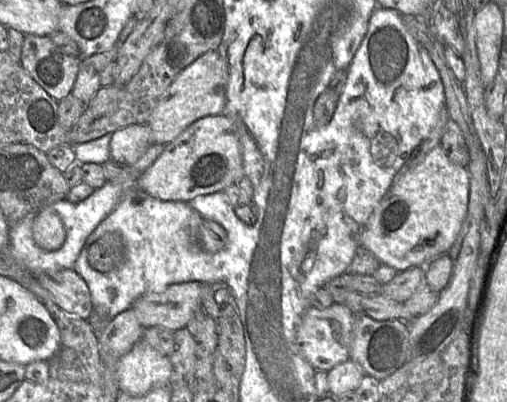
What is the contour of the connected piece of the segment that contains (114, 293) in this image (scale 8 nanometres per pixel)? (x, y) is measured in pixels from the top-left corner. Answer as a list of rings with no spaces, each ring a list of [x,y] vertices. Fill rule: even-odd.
[[[130,189],[89,234],[73,266],[89,288],[93,309],[104,307],[113,319],[142,296],[162,292],[178,283],[204,281],[200,271],[210,265],[204,263],[204,259],[211,255],[206,255],[195,239],[203,220],[189,202],[163,201],[141,189]],[[107,232],[116,232],[123,237],[125,251],[118,267],[102,273],[90,266],[87,253],[89,246]]]

